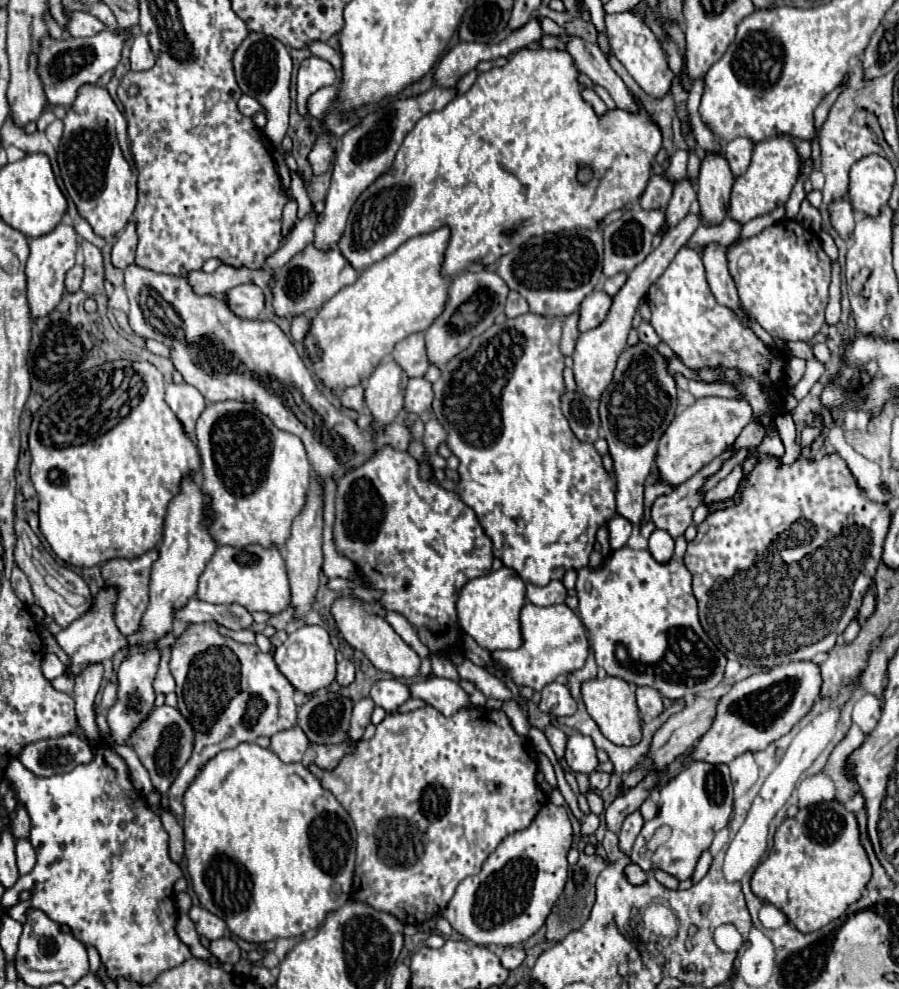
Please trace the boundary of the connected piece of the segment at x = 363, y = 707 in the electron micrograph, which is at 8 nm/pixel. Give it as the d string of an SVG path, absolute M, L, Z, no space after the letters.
M362 699L358 703L354 703L352 709L352 723L348 729L348 743L356 743L358 739L362 739L362 733L366 729L366 725L370 723L370 713L372 713L372 699Z

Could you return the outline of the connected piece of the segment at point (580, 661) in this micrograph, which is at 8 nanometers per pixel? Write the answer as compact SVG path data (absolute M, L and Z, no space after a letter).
M526 603L520 613L522 645L514 651L492 651L490 657L494 667L504 671L506 679L518 687L530 687L542 691L558 675L582 669L588 657L588 637L580 617L566 605L536 607Z

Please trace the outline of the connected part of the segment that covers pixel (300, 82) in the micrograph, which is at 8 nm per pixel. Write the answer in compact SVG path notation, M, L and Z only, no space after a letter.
M308 57L302 61L300 69L298 69L298 77L296 77L296 107L300 115L308 115L308 99L312 93L316 93L322 87L334 85L336 83L336 71L334 67L318 57Z

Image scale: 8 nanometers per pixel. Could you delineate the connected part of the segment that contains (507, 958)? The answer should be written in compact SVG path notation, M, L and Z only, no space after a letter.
M516 945L516 947L506 947L506 949L502 951L502 955L500 955L500 961L502 961L502 965L504 965L506 969L516 969L524 959L526 959L526 951L524 951L524 947L520 947L520 945Z

